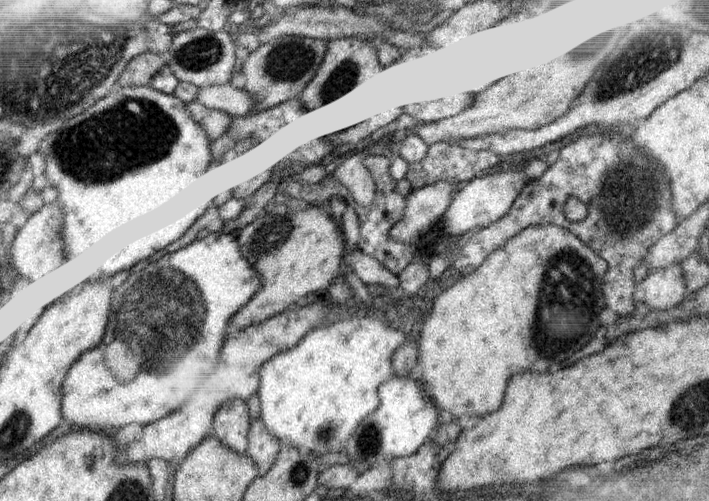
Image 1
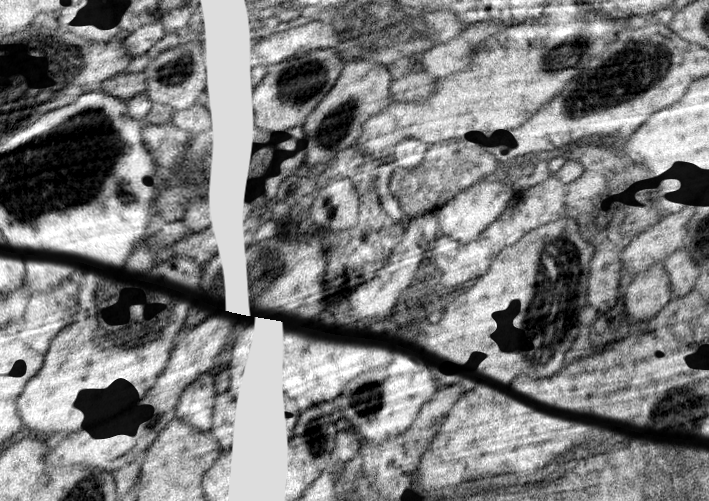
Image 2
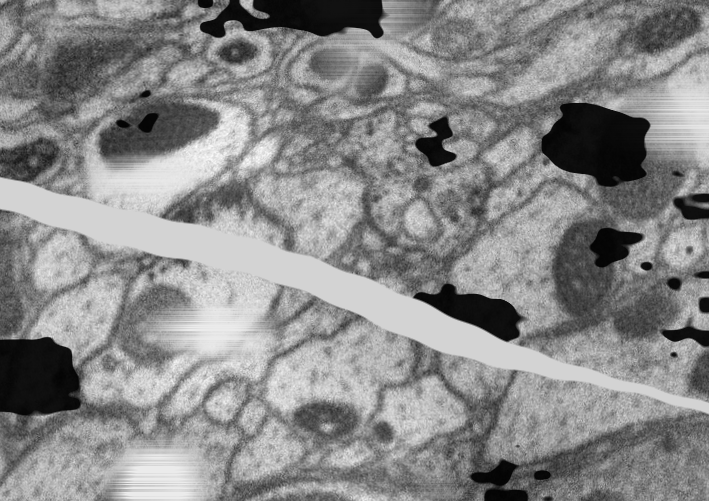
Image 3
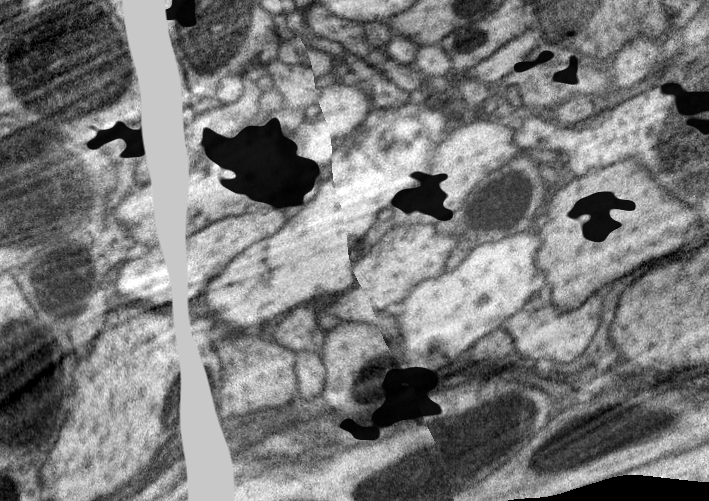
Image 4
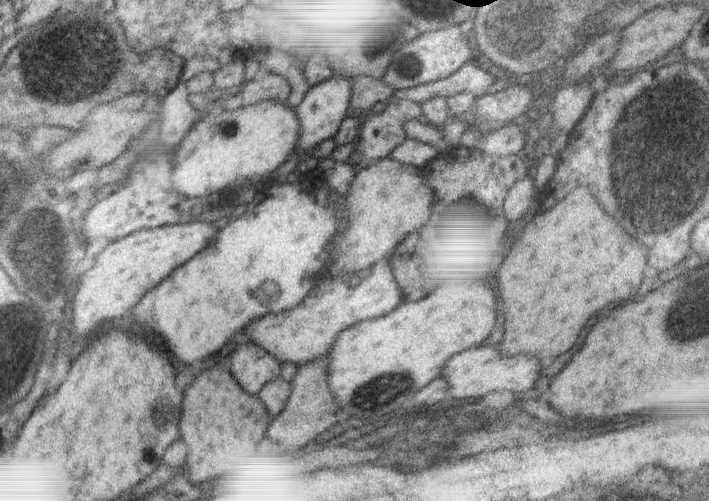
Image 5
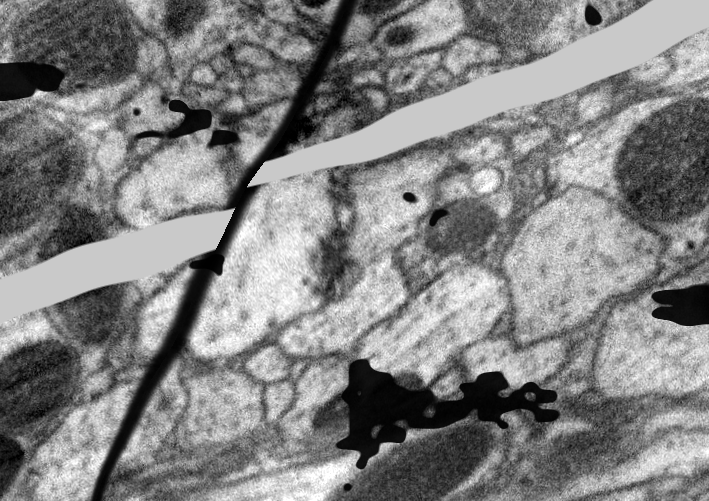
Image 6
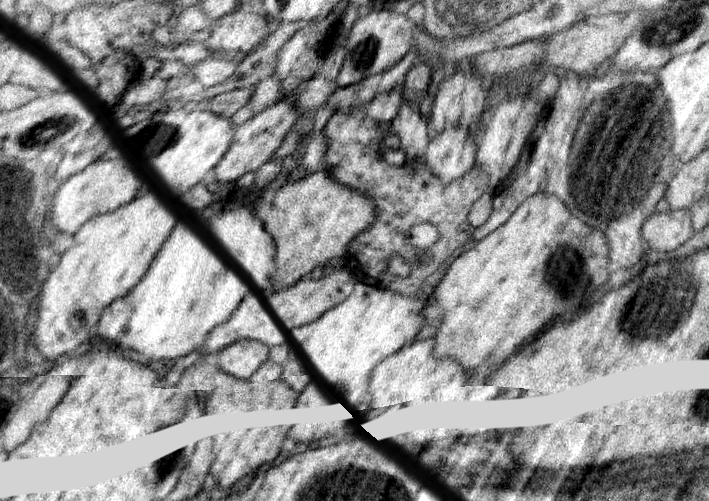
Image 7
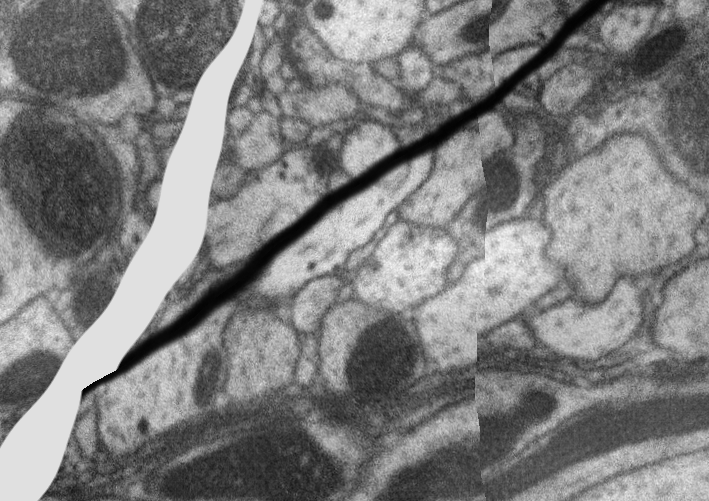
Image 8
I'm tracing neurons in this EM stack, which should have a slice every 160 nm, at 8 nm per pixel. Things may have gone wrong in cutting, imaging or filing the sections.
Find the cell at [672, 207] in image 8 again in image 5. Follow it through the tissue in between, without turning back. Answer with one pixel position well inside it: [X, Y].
[564, 268]

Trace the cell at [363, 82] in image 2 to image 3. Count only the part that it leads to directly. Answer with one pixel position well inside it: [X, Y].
[376, 78]

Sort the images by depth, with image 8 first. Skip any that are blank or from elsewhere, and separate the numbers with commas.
8, 4, 6, 5, 7, 3, 1, 2

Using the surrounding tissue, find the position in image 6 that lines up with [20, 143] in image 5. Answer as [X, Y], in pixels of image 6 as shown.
[28, 121]

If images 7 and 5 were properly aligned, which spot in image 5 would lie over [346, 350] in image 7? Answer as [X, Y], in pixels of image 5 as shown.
[382, 358]

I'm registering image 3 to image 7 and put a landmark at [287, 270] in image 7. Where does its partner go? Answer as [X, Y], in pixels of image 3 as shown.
[319, 250]

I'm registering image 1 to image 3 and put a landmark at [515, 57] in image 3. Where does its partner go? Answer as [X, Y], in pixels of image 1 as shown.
[535, 77]

